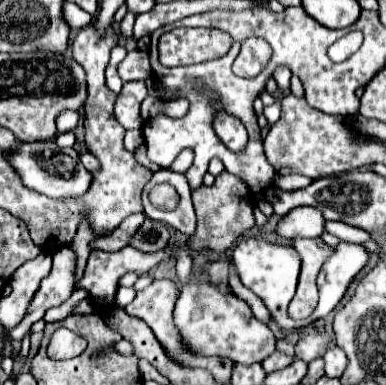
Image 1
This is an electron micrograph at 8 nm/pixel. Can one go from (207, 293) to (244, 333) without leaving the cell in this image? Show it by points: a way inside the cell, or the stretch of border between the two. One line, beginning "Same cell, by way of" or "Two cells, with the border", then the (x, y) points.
Same cell, by way of (226, 312)

